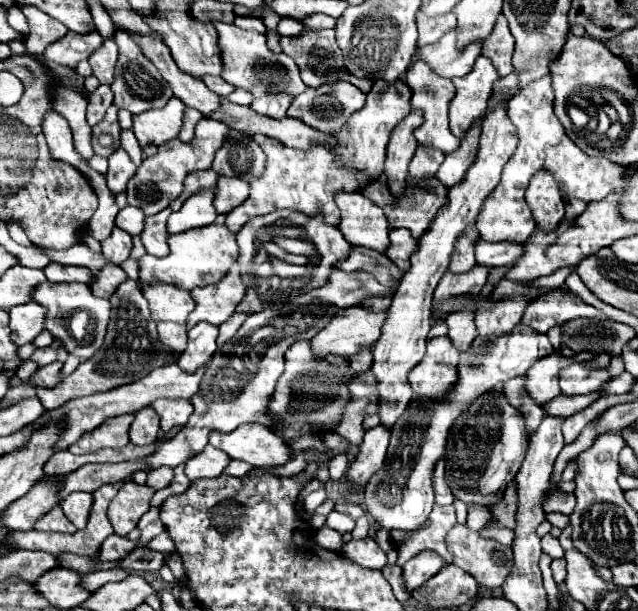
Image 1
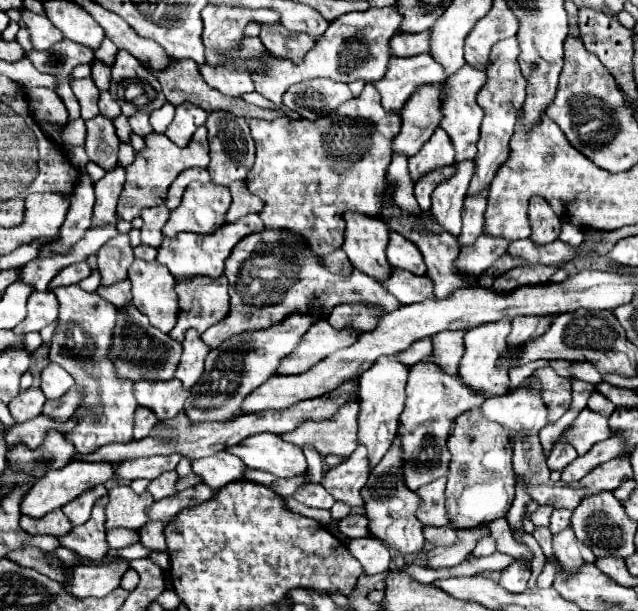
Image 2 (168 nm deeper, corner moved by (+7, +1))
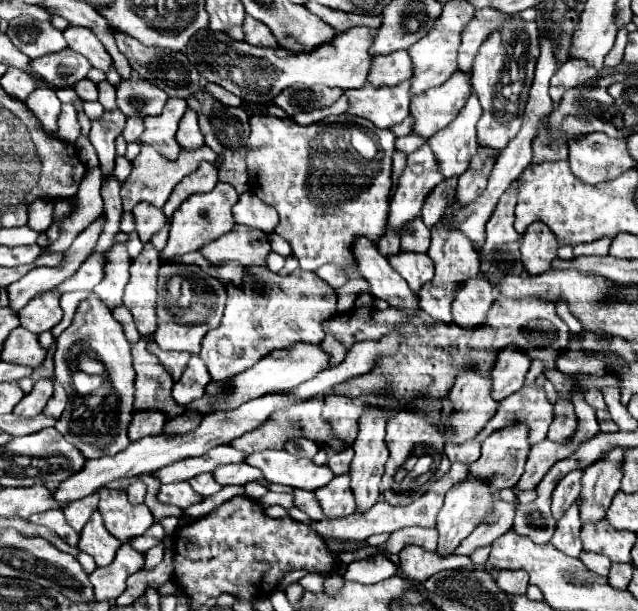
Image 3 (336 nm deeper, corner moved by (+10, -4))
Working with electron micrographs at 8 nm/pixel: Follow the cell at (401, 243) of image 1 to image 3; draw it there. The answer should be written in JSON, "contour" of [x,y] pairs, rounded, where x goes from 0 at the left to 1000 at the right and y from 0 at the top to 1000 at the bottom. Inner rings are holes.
{"contour":[[[625,414],[610,421],[610,434],[641,463],[647,476],[657,476],[679,453],[679,427],[669,414]]]}

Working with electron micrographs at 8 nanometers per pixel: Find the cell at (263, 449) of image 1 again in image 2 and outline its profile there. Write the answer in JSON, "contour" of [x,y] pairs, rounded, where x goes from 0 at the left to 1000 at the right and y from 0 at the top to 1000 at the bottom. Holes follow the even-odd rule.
{"contour":[[[426,707],[389,714],[376,727],[354,733],[354,740],[370,743],[389,766],[408,766],[439,782],[480,773],[480,750],[473,733],[445,723],[436,710]]]}

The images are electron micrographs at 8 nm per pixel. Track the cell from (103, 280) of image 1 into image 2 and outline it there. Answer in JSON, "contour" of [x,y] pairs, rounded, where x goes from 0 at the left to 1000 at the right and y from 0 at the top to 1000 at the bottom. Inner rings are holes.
{"contour":[[[191,458],[185,465],[176,465],[176,468],[154,468],[150,475],[163,491],[176,494],[179,501],[188,504],[188,498],[197,498],[207,481],[204,481],[204,458]]]}

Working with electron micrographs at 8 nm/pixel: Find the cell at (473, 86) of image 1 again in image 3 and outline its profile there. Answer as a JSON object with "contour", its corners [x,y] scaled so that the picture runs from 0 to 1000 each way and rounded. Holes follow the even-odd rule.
{"contour":[[[741,152],[716,195],[682,218],[669,234],[685,260],[685,270],[697,290],[719,290],[732,280],[735,264],[748,250],[748,198],[754,191],[754,172]]]}

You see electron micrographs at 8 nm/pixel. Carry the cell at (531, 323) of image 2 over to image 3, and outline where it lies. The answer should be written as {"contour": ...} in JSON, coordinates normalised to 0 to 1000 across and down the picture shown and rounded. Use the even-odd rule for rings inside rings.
{"contour":[[[788,571],[779,584],[779,597],[773,601],[770,620],[770,650],[776,656],[788,656],[801,643],[813,640],[820,633],[823,610],[829,604],[829,588],[813,571]]]}

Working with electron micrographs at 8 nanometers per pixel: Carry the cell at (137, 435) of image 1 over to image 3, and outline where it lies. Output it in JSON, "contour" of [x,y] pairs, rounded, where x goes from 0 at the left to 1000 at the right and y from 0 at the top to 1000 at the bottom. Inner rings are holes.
{"contour":[[[240,669],[212,673],[208,689],[202,696],[202,718],[215,722],[227,712],[246,712],[255,705],[259,689],[262,689],[262,682],[252,673],[240,673]]]}

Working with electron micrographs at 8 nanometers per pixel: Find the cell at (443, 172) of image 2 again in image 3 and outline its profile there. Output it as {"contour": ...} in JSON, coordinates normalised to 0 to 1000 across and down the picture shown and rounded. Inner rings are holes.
{"contour":[[[716,290],[710,293],[697,293],[691,296],[679,316],[672,316],[666,336],[663,336],[663,349],[660,358],[669,372],[685,368],[685,362],[691,362],[691,355],[697,352],[697,342],[716,329],[713,322],[713,309],[716,309]]]}

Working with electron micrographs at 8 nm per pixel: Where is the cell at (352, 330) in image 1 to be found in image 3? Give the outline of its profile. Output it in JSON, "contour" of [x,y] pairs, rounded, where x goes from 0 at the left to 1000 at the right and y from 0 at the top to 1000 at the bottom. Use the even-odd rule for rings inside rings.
{"contour":[[[466,561],[453,571],[437,571],[437,574],[422,578],[418,584],[412,584],[403,597],[397,597],[384,610],[375,610],[371,617],[353,624],[350,643],[356,643],[359,650],[375,650],[375,656],[393,656],[393,653],[412,650],[418,643],[450,643],[450,640],[462,637],[466,630],[494,617],[513,597],[516,597],[516,584],[503,574],[500,565]]]}

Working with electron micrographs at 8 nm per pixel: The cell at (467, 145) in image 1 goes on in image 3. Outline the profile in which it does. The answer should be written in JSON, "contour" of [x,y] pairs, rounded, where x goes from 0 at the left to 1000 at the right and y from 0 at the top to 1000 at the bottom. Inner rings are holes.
{"contour":[[[707,336],[694,355],[694,362],[688,362],[676,378],[676,404],[672,404],[672,421],[682,430],[682,453],[663,466],[663,473],[657,476],[657,486],[666,489],[666,496],[658,496],[657,501],[666,512],[672,512],[682,525],[694,525],[694,529],[707,529],[707,496],[710,486],[716,480],[716,473],[738,453],[751,450],[751,417],[741,411],[741,404],[735,401],[735,391],[719,378],[710,375],[704,368],[697,368],[697,358],[710,355],[710,349],[716,345],[716,336]]]}

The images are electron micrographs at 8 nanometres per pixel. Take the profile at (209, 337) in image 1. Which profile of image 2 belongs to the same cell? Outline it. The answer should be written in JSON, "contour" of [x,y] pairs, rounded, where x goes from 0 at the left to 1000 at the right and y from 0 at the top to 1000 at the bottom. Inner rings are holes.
{"contour":[[[307,540],[292,543],[292,553],[285,560],[282,596],[273,609],[273,619],[279,619],[288,628],[288,635],[301,635],[301,628],[310,625],[320,606],[320,583],[326,579],[326,573],[326,563],[313,553]]]}

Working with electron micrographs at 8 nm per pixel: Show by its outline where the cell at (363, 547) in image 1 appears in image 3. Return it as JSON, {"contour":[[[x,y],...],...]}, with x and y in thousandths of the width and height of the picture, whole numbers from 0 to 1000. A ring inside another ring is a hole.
{"contour":[[[582,908],[569,918],[556,918],[544,928],[538,948],[560,954],[594,954],[616,944],[622,935],[619,921],[607,908]]]}

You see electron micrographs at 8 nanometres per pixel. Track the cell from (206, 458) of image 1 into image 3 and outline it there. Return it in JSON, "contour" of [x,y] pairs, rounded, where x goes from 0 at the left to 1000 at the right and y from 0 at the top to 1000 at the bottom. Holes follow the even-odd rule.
{"contour":[[[387,758],[346,761],[346,768],[337,768],[334,777],[343,794],[387,794],[393,787],[412,784],[412,774]]]}

